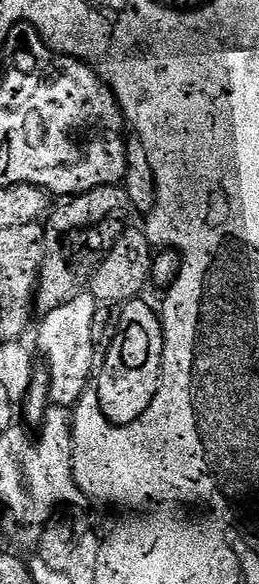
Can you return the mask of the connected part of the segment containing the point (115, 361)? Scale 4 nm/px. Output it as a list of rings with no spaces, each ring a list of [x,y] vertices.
[[[137,297],[123,304],[120,315],[120,328],[108,347],[108,356],[104,359],[104,368],[99,368],[100,384],[95,384],[94,390],[100,397],[100,407],[104,410],[104,416],[117,425],[132,423],[140,419],[142,413],[154,401],[154,397],[160,388],[160,370],[164,364],[164,324],[161,316],[148,303],[143,303],[143,298]]]

